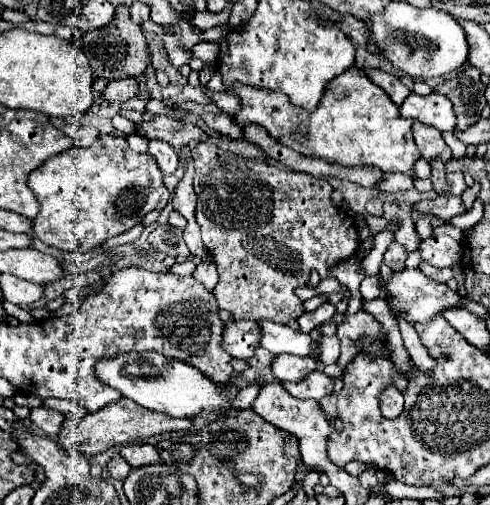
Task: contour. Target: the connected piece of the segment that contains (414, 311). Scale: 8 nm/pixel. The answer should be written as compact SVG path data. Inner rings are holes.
M404 269L404 271L396 271L392 281L386 287L386 291L392 295L392 309L394 315L404 315L410 323L428 323L430 319L434 319L434 315L446 311L446 307L460 307L462 305L462 297L458 291L452 291L448 285L436 283L434 279L428 279L426 275L422 275L422 271L418 269Z

